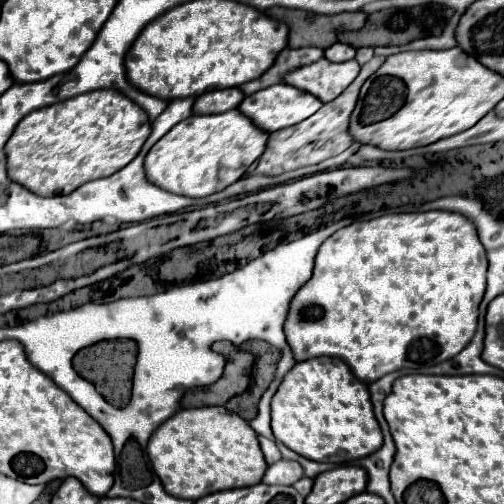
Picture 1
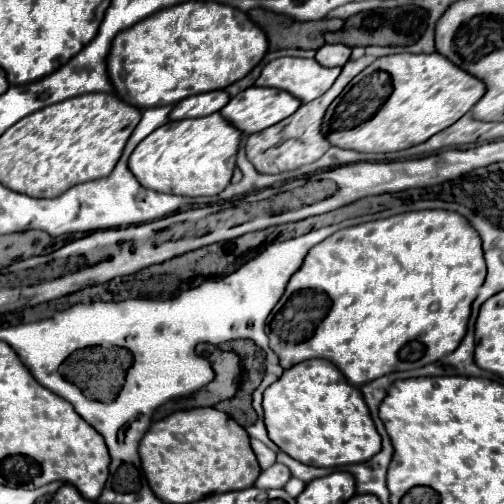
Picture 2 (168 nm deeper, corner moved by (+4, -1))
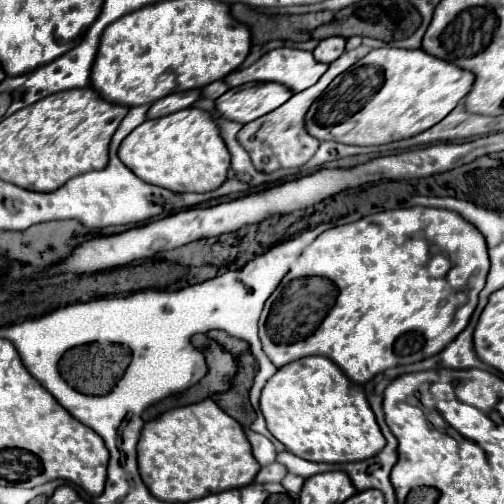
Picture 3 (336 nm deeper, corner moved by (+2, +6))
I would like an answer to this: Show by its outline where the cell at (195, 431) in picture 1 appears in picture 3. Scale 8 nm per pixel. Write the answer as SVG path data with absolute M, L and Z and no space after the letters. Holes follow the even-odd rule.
M204 399L194 405L176 407L160 417L148 421L140 433L138 441L138 467L148 491L162 501L188 503L192 499L206 497L210 493L220 493L236 487L244 487L254 481L260 465L252 455L250 443L236 419L226 415L212 399Z

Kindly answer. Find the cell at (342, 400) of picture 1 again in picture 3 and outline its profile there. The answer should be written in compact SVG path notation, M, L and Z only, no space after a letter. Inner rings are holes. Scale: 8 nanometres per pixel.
M306 357L278 369L262 389L260 409L266 419L268 431L294 455L314 463L352 463L374 457L386 439L380 433L376 417L360 387L354 387L350 379L328 357Z

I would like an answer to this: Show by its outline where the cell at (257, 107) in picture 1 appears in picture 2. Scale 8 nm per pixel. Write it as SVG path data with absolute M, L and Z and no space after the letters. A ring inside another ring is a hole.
M250 86L234 96L220 114L240 132L256 134L292 116L300 106L302 102L284 90Z

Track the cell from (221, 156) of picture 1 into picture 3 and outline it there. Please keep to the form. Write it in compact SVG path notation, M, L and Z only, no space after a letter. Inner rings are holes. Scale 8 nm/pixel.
M188 107L162 119L148 119L134 129L118 149L120 161L146 183L170 191L212 191L220 187L230 169L230 153L210 113Z

